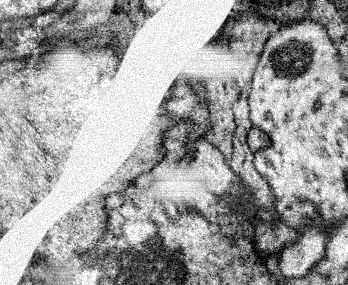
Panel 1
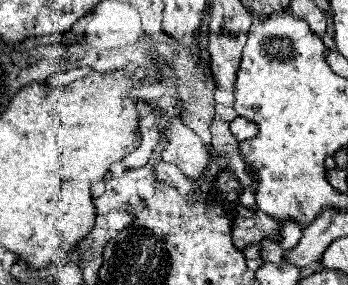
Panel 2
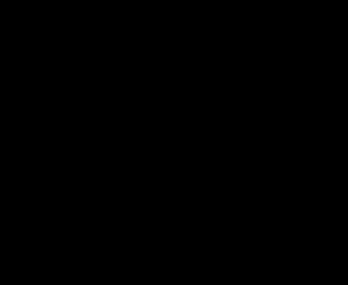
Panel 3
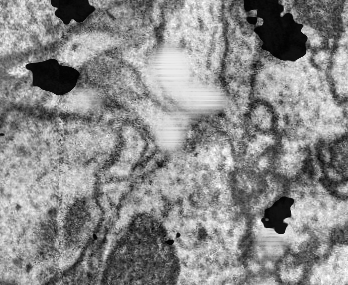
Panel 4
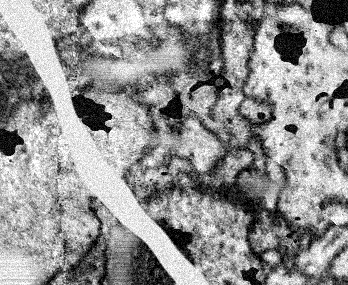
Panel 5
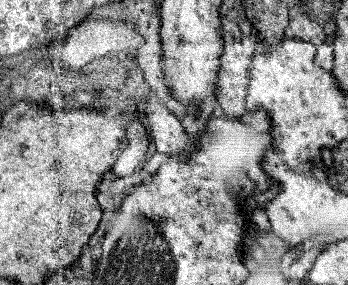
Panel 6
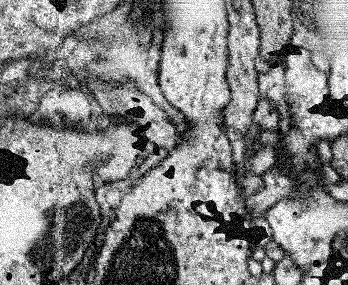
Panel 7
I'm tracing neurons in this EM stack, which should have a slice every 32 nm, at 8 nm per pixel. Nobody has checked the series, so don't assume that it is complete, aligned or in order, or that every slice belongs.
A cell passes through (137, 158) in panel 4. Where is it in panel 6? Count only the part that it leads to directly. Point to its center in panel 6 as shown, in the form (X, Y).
(135, 146)

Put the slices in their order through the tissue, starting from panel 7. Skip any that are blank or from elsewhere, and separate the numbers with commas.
7, 4, 6, 5, 2, 1

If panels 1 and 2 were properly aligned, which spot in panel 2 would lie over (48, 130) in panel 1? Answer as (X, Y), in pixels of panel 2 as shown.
(72, 146)

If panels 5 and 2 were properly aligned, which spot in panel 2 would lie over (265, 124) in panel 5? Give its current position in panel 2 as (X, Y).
(257, 141)

